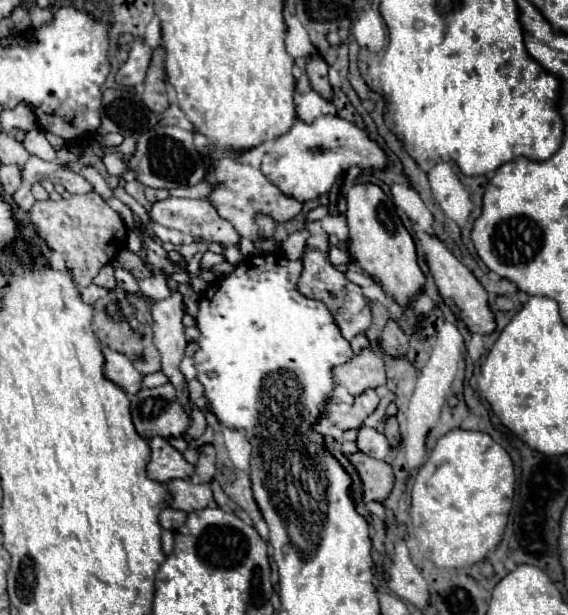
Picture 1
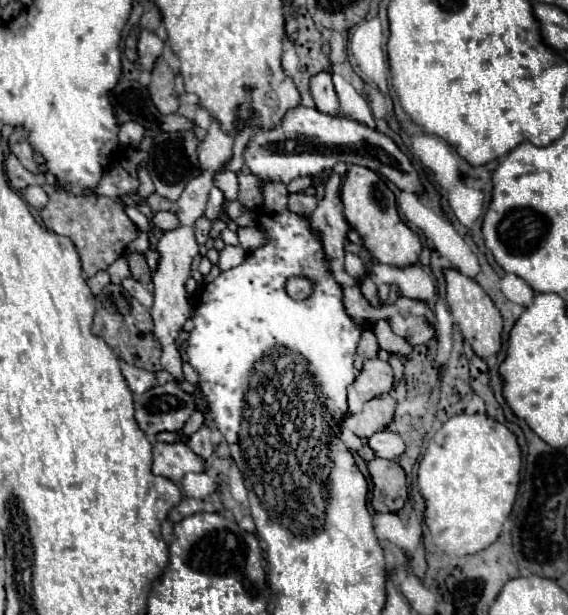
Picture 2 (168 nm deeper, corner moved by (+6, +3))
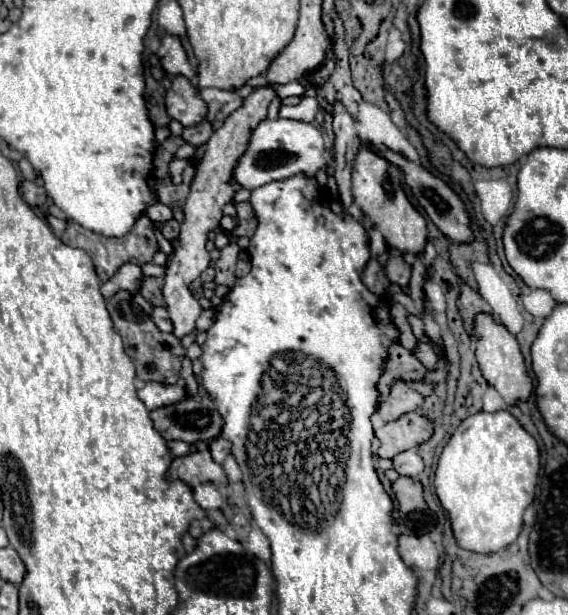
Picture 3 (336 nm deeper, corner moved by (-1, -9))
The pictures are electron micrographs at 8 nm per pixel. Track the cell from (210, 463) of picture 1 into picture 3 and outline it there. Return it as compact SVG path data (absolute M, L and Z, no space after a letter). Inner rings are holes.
M216 437L210 443L210 453L212 453L212 459L216 463L222 463L230 455L230 443L226 439L222 439L222 437Z

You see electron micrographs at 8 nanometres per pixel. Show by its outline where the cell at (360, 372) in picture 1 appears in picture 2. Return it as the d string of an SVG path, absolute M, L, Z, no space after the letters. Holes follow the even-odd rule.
M367 359L363 371L357 375L353 387L363 401L371 401L383 393L389 393L393 387L393 369L381 359Z

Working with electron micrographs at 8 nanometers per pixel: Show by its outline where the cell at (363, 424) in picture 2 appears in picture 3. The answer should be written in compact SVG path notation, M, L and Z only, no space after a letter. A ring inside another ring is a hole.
M414 411L408 415L402 415L400 419L386 423L374 431L374 435L380 441L378 457L392 459L400 451L418 447L420 443L430 439L432 431L434 431L434 427L426 417L422 417Z

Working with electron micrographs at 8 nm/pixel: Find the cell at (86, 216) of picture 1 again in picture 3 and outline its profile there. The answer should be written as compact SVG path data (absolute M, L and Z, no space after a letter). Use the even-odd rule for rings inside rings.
M140 215L140 219L136 219L132 231L128 231L128 235L124 237L104 237L104 235L96 235L94 231L84 231L78 225L72 225L72 221L68 221L68 229L62 235L62 241L74 247L82 247L88 255L92 255L94 267L96 267L96 275L100 277L100 281L108 281L122 263L148 263L152 261L152 255L158 251L158 243L154 237L154 229L152 229L152 221L146 215Z

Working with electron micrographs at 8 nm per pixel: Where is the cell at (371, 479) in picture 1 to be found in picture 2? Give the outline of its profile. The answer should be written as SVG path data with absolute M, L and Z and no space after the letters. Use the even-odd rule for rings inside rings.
M379 457L369 461L367 467L375 485L371 499L373 509L379 513L397 513L405 505L405 499L409 497L403 467L397 461L387 461Z

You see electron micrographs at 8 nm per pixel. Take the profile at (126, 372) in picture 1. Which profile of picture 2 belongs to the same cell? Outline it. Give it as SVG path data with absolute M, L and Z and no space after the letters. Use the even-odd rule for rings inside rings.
M121 361L121 373L123 373L129 389L135 395L141 395L141 393L149 391L155 385L155 373L139 369L139 367L133 367L133 365L127 365L125 361Z

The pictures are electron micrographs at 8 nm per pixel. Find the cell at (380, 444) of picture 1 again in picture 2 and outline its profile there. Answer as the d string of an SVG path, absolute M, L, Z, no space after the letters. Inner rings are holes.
M381 431L373 435L367 443L375 451L375 455L383 459L399 459L405 453L403 439L393 431Z

